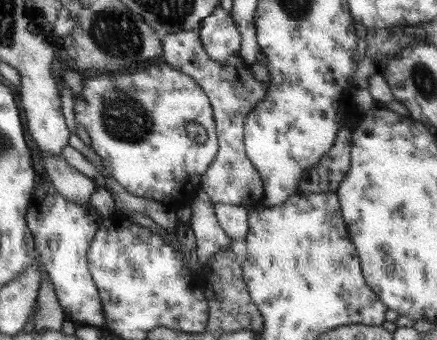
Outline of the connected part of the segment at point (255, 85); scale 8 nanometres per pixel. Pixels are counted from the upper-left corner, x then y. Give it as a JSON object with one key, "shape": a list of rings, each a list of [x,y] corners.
{"shape":[[[178,31],[163,37],[164,53],[160,61],[192,76],[208,94],[215,109],[219,149],[216,159],[205,171],[201,188],[213,203],[228,203],[248,209],[261,203],[264,182],[244,147],[245,121],[256,105],[267,95],[268,86],[252,75],[252,70],[238,55],[227,61],[211,59],[197,31]]]}

